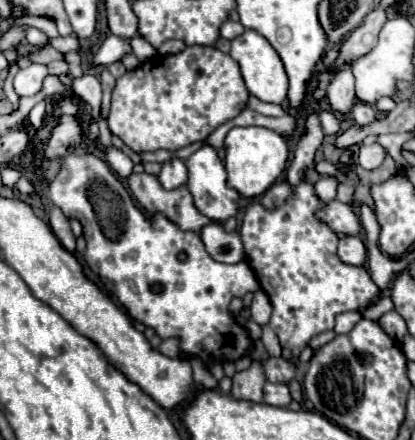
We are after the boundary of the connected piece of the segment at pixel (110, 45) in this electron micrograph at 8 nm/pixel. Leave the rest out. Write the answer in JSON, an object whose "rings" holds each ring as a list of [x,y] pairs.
{"rings":[[[108,35],[106,41],[102,43],[100,51],[88,61],[88,69],[94,69],[94,67],[110,67],[112,63],[120,61],[130,51],[132,51],[130,39],[120,39],[116,35]]]}

